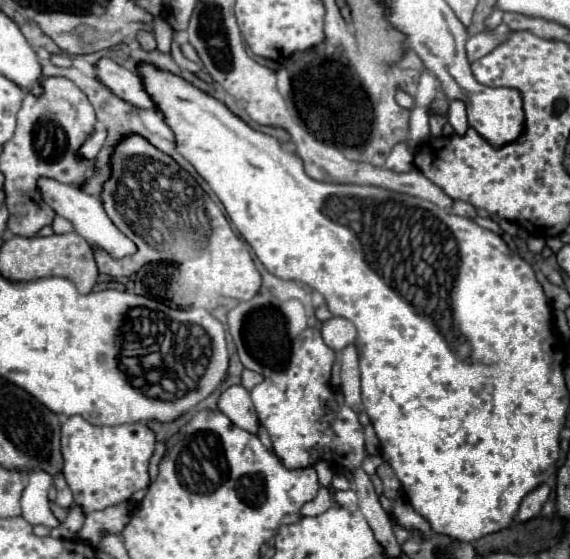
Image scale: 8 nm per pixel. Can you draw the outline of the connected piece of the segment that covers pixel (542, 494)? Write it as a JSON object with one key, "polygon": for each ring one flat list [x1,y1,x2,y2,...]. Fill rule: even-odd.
{"polygon":[[542,484,538,488,534,488,524,500,522,500,522,506,518,510,518,520,520,522,528,522,530,518,536,518,544,506,544,502,548,500,550,496,550,486,548,484]]}

